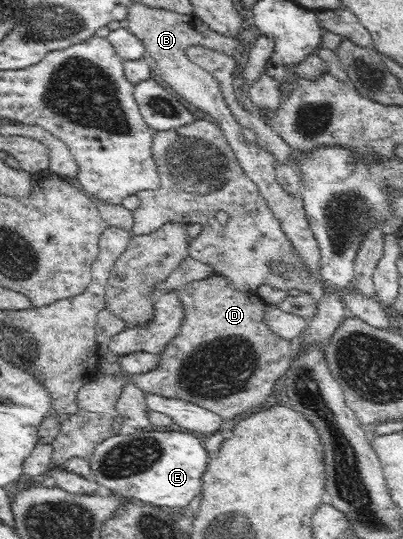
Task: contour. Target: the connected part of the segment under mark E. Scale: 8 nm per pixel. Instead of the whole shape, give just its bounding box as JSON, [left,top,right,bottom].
[88,429,212,511]

